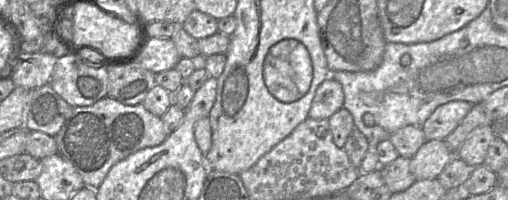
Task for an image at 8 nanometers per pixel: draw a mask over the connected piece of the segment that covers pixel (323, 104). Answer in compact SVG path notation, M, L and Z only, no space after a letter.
M329 76L317 88L308 118L315 120L329 119L343 108L344 98L342 85Z

